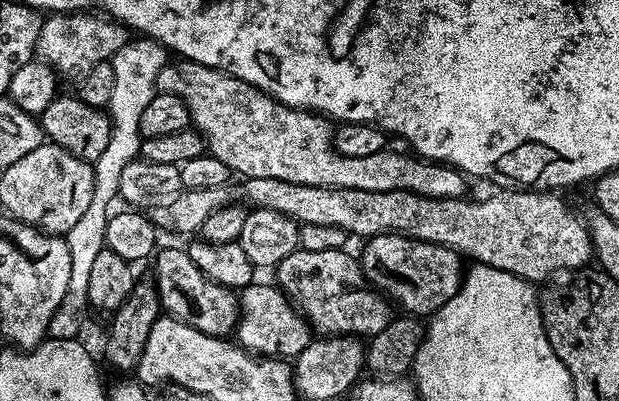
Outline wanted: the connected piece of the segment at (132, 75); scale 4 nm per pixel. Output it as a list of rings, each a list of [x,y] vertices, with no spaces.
[[[136,37],[120,49],[111,60],[115,86],[112,99],[108,106],[108,116],[111,120],[111,131],[108,147],[104,149],[100,159],[94,164],[95,187],[92,202],[82,218],[66,234],[69,254],[72,257],[72,276],[69,279],[69,290],[65,292],[62,304],[50,320],[49,339],[75,340],[80,334],[82,317],[87,312],[89,276],[93,261],[105,248],[106,227],[110,218],[110,205],[119,198],[121,174],[127,165],[134,161],[141,152],[143,137],[139,131],[140,118],[148,103],[157,93],[157,83],[160,71],[168,63],[168,51],[158,41],[150,38]]]

